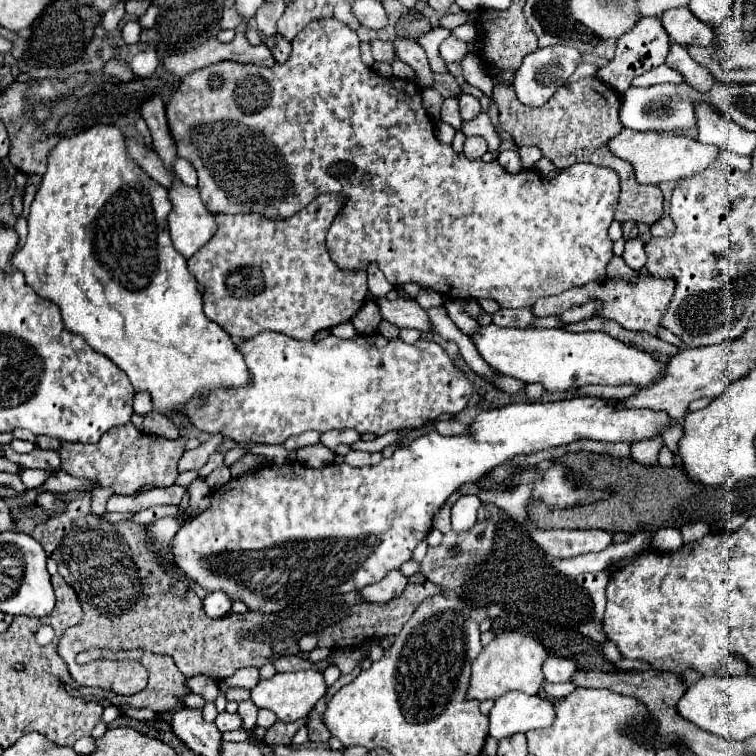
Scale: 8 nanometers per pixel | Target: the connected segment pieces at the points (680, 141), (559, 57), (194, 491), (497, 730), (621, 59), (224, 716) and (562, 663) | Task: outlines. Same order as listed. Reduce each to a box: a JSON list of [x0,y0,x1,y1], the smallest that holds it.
[[609,129,719,185],[513,45,583,107],[185,479,211,519],[489,691,555,739],[597,17,669,93],[215,711,243,733],[543,657,577,683]]

